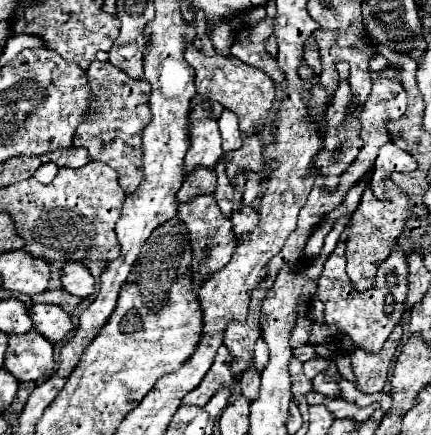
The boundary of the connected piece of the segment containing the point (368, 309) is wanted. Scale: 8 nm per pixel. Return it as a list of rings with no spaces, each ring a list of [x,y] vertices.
[[[343,243],[338,244],[329,256],[327,263],[325,263],[325,269],[319,277],[317,299],[325,303],[325,325],[337,325],[339,331],[343,331],[345,335],[349,335],[353,339],[355,347],[361,347],[361,349],[367,349],[367,351],[379,351],[379,347],[387,341],[389,333],[393,331],[399,317],[403,315],[401,305],[403,305],[403,299],[407,297],[407,261],[405,261],[405,255],[403,255],[401,247],[395,249],[395,253],[389,257],[387,263],[395,265],[397,281],[399,281],[395,285],[395,291],[393,291],[393,295],[397,299],[393,317],[387,317],[385,311],[383,311],[383,301],[385,301],[385,295],[387,295],[385,275],[383,275],[383,285],[377,285],[375,289],[369,289],[365,293],[359,293],[359,291],[353,289],[346,273],[345,245]]]

